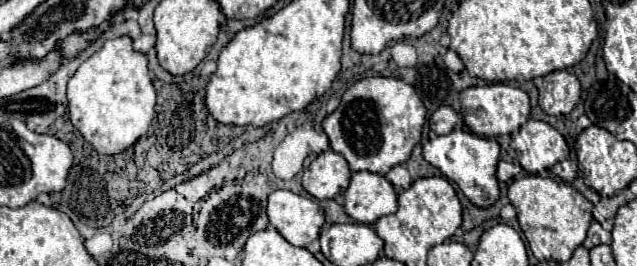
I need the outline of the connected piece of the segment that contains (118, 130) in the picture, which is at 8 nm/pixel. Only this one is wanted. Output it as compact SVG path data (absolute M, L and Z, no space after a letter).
M129 37L109 39L89 57L67 83L69 119L99 155L117 155L147 133L155 117L155 87L149 77L147 57L133 51Z

